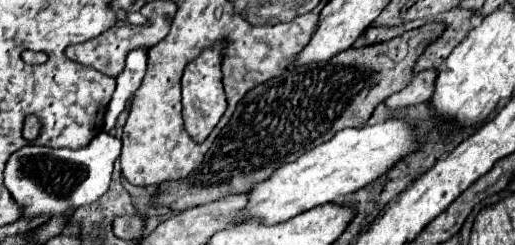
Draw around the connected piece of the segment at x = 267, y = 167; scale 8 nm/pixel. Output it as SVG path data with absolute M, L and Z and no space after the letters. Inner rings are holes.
M425 23L385 43L363 49L351 47L327 61L295 65L283 71L287 75L257 85L239 101L229 125L213 141L203 163L181 181L161 183L157 201L173 211L185 211L223 195L247 193L257 181L265 181L281 165L333 139L337 131L363 127L385 97L411 83L417 57L443 31L445 23Z

